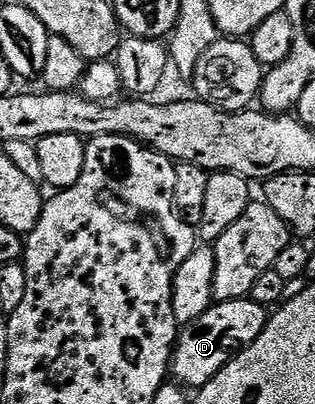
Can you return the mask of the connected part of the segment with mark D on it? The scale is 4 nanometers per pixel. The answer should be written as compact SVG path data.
M251 296L231 298L225 302L213 301L202 316L187 323L177 333L176 345L172 347L171 377L188 388L206 385L228 361L262 336L269 317L269 307L258 304Z

